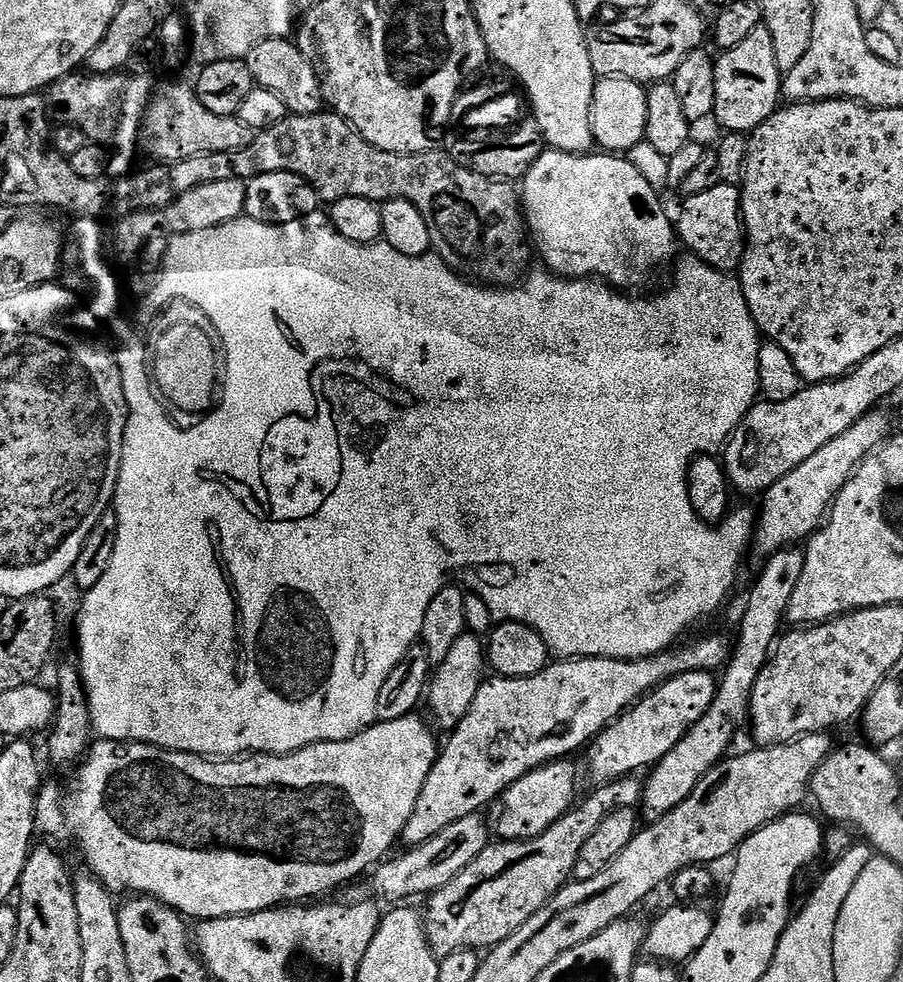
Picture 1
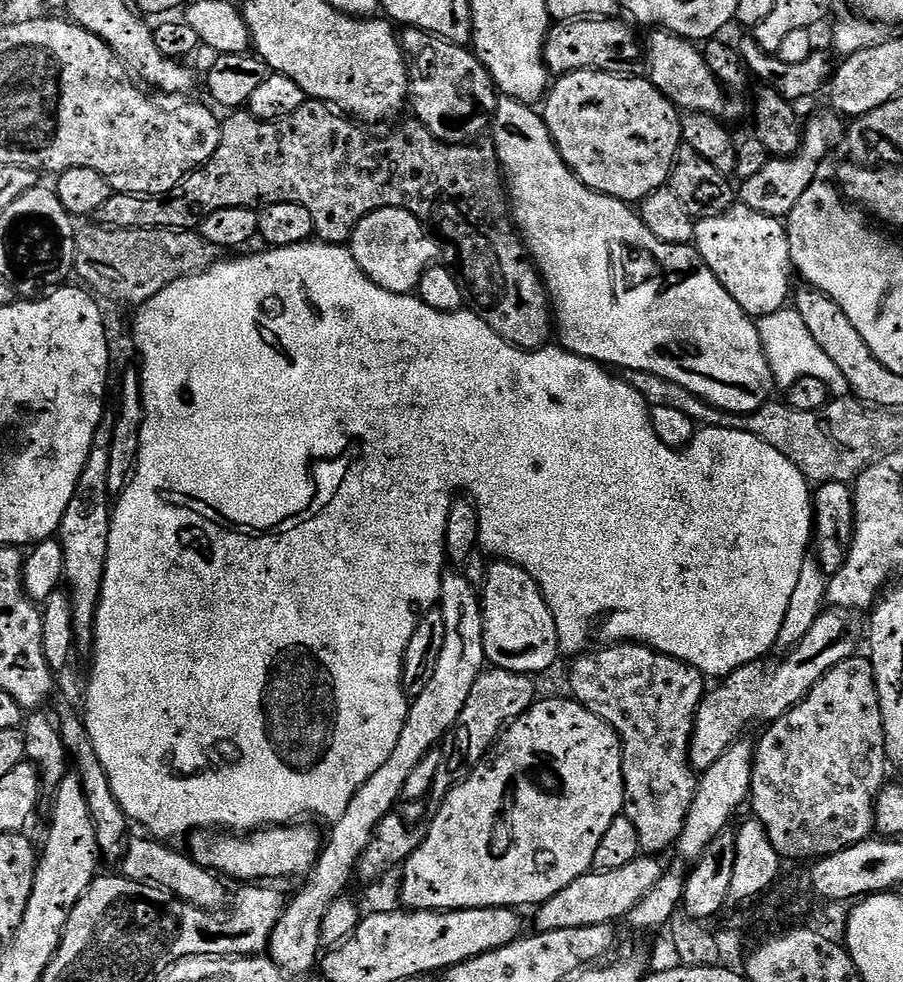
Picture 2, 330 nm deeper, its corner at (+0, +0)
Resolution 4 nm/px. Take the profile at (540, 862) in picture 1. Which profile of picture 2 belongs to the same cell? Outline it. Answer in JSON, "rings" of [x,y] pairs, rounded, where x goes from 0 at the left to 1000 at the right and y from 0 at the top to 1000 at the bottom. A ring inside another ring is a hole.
{"rings":[[[938,619],[914,621],[908,624],[908,627],[901,633],[901,637],[897,637],[893,650],[888,650],[888,654],[884,654],[877,660],[872,661],[865,667],[868,669],[860,676],[850,677],[850,674],[827,676],[817,682],[813,682],[807,688],[801,689],[794,696],[797,697],[794,701],[785,700],[771,724],[771,734],[762,761],[762,775],[766,777],[766,785],[774,788],[786,784],[786,780],[791,780],[791,776],[795,776],[795,772],[800,772],[800,768],[804,768],[806,761],[816,757],[823,751],[819,748],[832,737],[837,737],[841,733],[854,735],[866,731],[866,727],[870,727],[879,718],[888,715],[893,711],[893,707],[897,707],[899,700],[919,682],[924,682],[924,678],[928,678],[928,674],[949,667],[951,660],[948,659],[951,656],[953,659],[955,656],[955,631],[951,631],[948,627],[951,626]]]}

